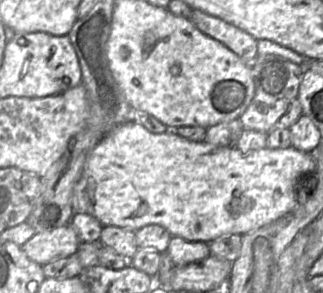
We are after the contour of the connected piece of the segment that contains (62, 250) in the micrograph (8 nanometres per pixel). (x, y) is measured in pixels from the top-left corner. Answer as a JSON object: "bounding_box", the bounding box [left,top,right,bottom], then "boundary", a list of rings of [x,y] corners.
{"bounding_box":[21,224,80,266],"boundary":[[[69,224],[35,233],[21,246],[25,254],[41,266],[76,253],[80,240]]]}

